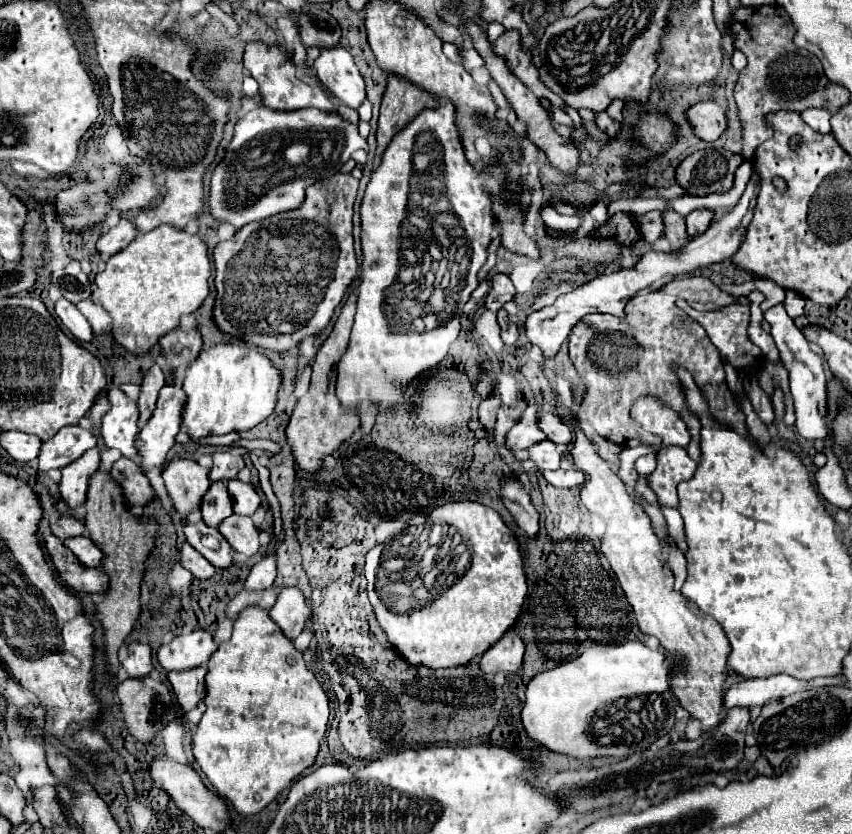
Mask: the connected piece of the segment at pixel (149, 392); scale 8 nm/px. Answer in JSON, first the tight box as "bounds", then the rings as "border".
{"bounds":[137,365,165,423],"border":[[[153,365],[145,377],[143,377],[143,383],[141,383],[141,395],[137,399],[137,407],[141,411],[141,417],[139,421],[141,423],[147,423],[153,409],[155,409],[155,403],[157,403],[157,397],[159,397],[159,389],[163,387],[165,383],[165,377],[163,377],[163,371],[159,365]]]}

